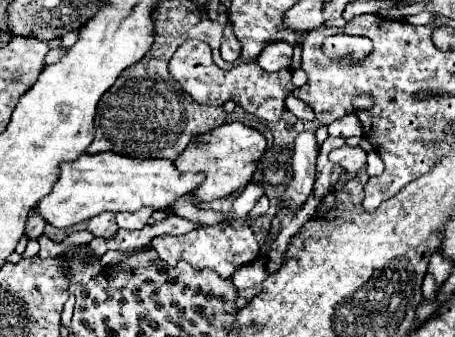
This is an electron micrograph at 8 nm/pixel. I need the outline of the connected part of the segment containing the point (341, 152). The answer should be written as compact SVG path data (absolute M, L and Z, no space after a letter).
M344 145L340 149L334 149L330 153L330 159L340 163L344 167L344 171L360 171L366 167L366 151L362 147L350 147Z

